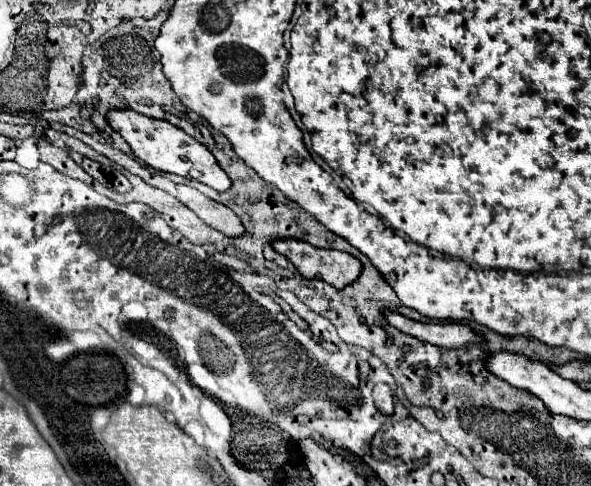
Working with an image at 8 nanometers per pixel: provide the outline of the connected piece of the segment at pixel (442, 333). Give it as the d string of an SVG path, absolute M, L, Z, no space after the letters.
M385 312L385 318L391 326L397 330L415 336L423 342L429 342L439 348L459 348L459 346L469 346L469 344L483 344L481 334L473 332L469 326L461 322L415 322L411 318L405 318L397 312Z

